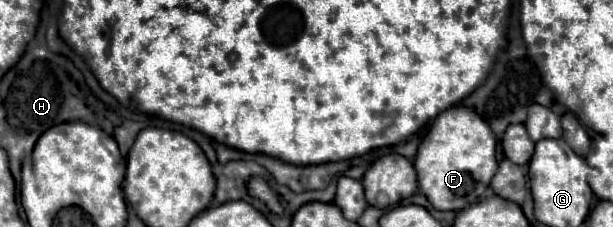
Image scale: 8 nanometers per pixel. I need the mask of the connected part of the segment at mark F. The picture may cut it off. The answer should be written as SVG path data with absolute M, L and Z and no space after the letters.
M460 105L442 111L422 139L414 159L420 191L438 211L460 211L476 203L498 169L494 153L496 137L474 109Z

